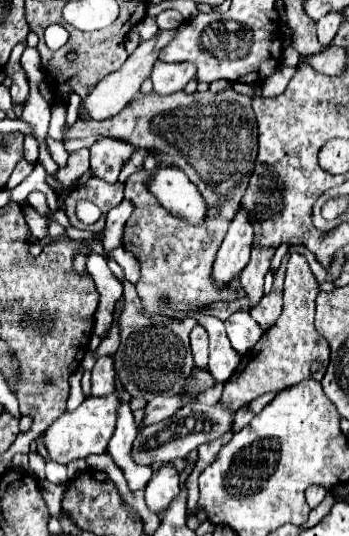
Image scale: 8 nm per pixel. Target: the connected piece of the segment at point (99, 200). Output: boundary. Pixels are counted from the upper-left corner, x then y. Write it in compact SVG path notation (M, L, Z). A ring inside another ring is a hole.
M89 179L87 183L83 185L77 185L71 189L69 193L69 199L67 199L67 205L65 205L65 213L71 221L73 227L80 230L87 230L92 233L98 233L103 230L106 221L106 215L117 207L124 199L124 184L123 183L105 183L105 181L97 181L97 179ZM79 199L87 199L91 203L95 203L101 210L101 218L91 225L85 225L80 221L77 221L75 217L75 203Z

